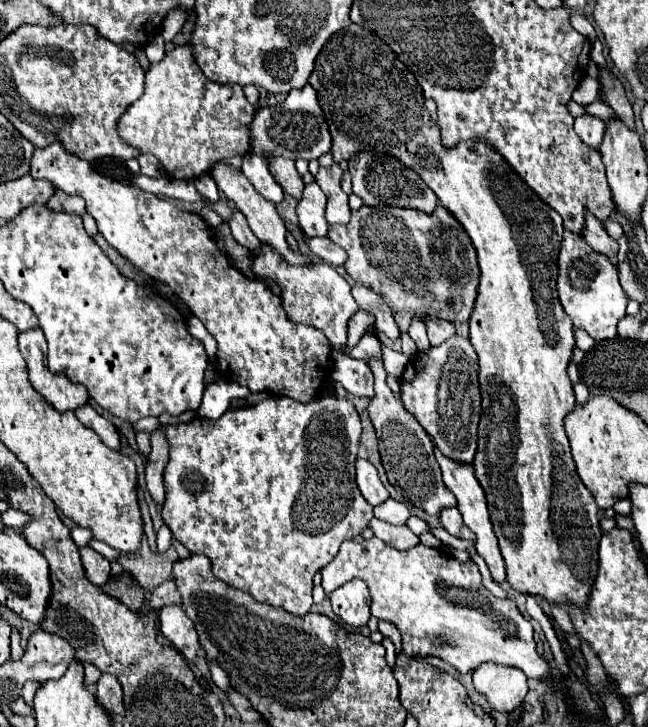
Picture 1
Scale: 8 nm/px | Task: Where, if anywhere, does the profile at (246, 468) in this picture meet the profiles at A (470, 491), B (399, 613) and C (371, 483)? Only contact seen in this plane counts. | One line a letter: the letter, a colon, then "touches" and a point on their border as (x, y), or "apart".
A: apart
B: touches (338, 551)
C: touches (358, 487)

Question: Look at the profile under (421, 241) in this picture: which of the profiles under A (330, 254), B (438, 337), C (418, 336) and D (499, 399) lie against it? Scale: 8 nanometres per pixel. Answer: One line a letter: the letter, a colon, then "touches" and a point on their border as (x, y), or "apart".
A: touches (339, 247)
B: touches (439, 319)
C: touches (410, 322)
D: touches (474, 248)

